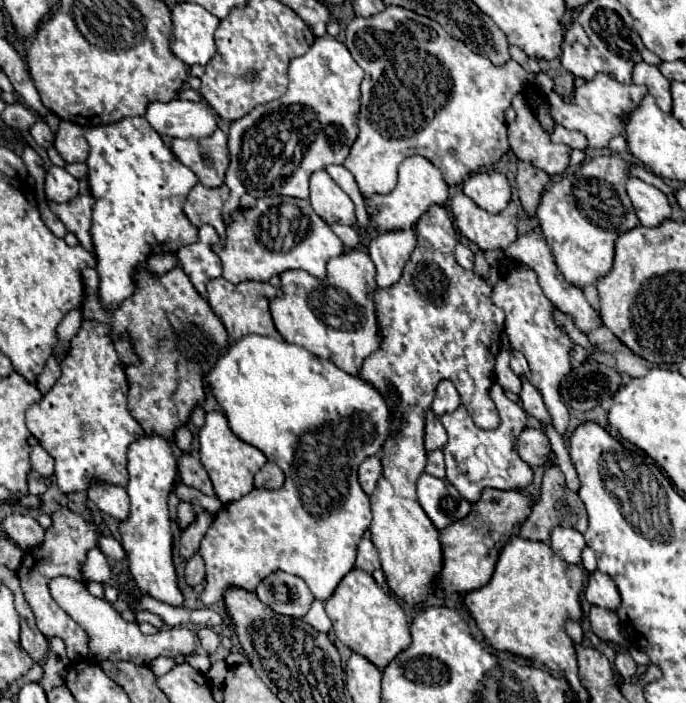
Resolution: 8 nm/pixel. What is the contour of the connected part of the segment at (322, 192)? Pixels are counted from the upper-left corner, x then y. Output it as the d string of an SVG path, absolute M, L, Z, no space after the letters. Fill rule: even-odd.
M325 170L313 174L309 202L327 224L345 224L345 226L357 224L355 206L351 198L331 180L331 176Z

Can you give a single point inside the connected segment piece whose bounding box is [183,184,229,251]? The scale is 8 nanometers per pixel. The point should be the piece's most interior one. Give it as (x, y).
(204, 205)

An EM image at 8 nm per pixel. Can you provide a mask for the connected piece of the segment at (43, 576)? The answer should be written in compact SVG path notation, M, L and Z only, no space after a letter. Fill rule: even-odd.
M59 508L53 514L53 526L45 532L43 542L39 546L27 550L27 554L23 556L23 562L17 570L25 600L37 618L37 628L43 632L45 638L61 638L67 646L69 660L85 660L87 658L89 638L85 636L85 630L77 622L73 622L73 618L65 610L61 610L55 604L55 600L49 594L47 582L55 576L69 576L77 582L85 582L81 568L87 560L87 552L99 544L99 538L101 538L101 530L97 524L83 520L79 514L73 514L69 508Z

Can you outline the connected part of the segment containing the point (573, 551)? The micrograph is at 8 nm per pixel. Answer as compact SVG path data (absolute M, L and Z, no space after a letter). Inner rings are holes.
M555 526L551 530L551 548L563 562L579 564L581 552L585 548L585 538L581 532L577 532L573 528Z

